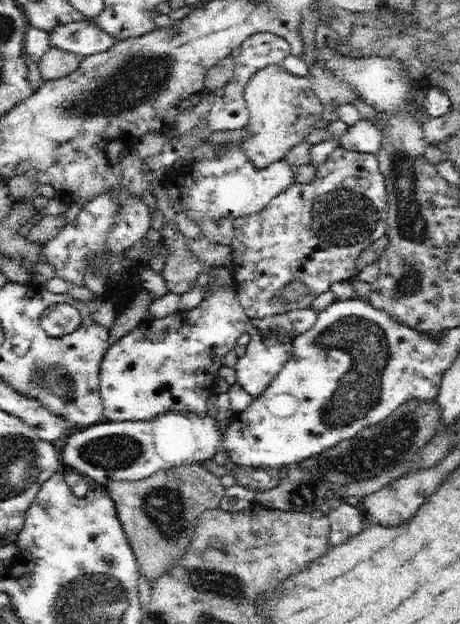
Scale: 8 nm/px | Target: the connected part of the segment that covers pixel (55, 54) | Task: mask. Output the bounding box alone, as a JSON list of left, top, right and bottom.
[37,47,82,81]

